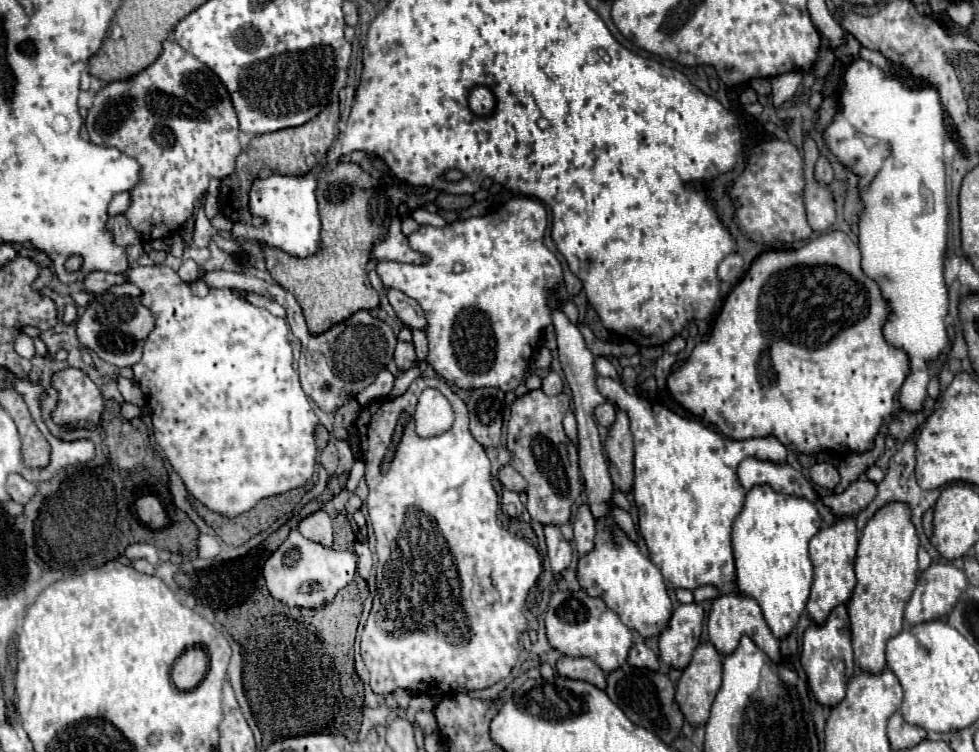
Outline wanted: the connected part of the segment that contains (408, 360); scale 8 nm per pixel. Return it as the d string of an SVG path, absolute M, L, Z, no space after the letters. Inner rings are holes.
M399 342L395 348L395 364L399 370L409 370L415 362L415 348L413 344L407 342Z

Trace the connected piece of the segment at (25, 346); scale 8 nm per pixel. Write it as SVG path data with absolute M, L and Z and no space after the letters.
M19 334L15 340L15 350L19 356L23 358L33 358L35 356L35 344L33 338L29 338L27 334Z

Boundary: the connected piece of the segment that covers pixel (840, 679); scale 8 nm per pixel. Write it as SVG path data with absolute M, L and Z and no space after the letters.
M841 604L837 606L825 624L817 626L811 624L803 636L801 646L801 666L807 674L809 688L815 696L815 700L821 706L837 706L845 698L847 682L851 680L855 666L853 666L853 648L851 648L851 628L849 628L849 616L847 608Z

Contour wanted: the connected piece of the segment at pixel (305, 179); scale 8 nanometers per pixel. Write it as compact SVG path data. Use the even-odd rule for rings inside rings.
M321 168L317 172L307 172L303 176L283 176L271 174L267 178L257 178L249 190L249 212L265 220L259 228L247 224L235 224L231 228L231 236L237 240L249 240L267 244L271 248L279 248L289 256L307 258L321 250L319 234L321 234L321 220L317 210L317 182L321 178Z

